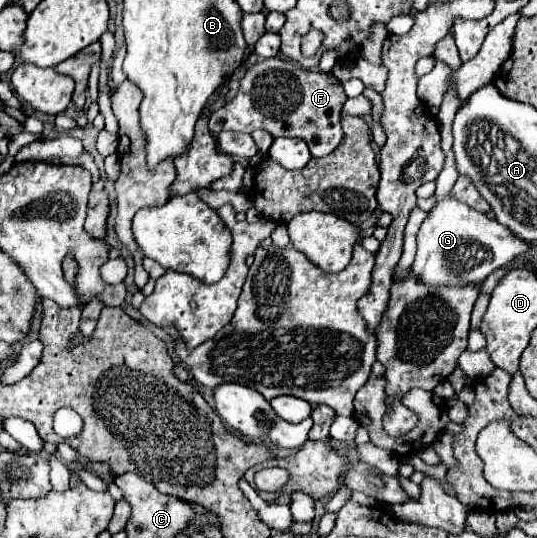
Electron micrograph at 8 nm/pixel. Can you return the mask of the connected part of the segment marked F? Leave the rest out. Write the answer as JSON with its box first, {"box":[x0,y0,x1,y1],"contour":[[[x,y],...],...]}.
{"box":[209,57,347,157],"contour":[[[271,57],[271,59],[265,59],[265,61],[261,59],[253,67],[247,69],[245,77],[239,83],[237,95],[229,103],[225,103],[221,109],[211,113],[209,131],[213,135],[217,135],[219,131],[253,133],[257,129],[265,129],[273,137],[299,137],[309,145],[313,157],[325,157],[343,139],[339,113],[341,113],[341,107],[343,107],[345,101],[347,101],[347,95],[345,95],[341,83],[333,77],[333,73],[321,73],[321,71],[311,71],[311,69],[297,67],[291,59],[279,59],[279,57]]]}

